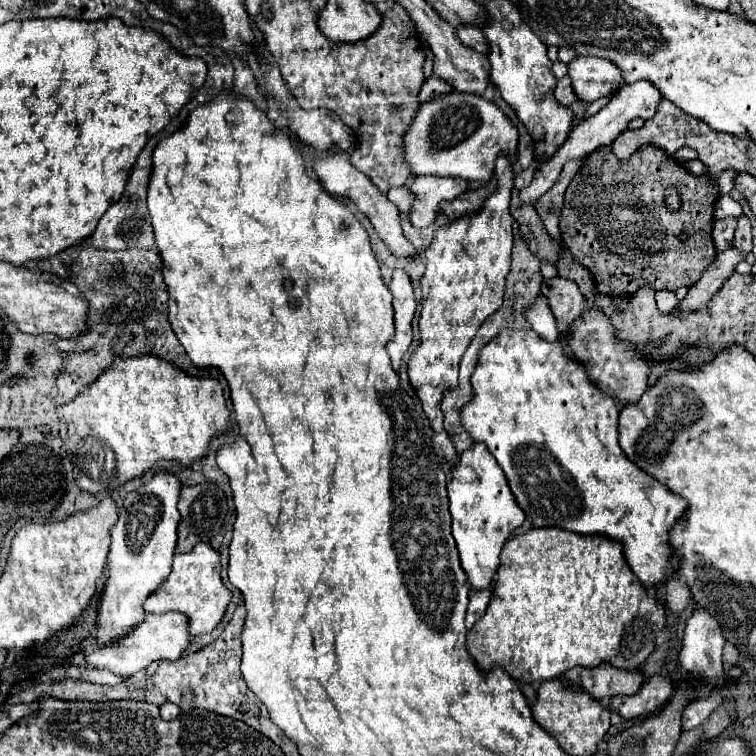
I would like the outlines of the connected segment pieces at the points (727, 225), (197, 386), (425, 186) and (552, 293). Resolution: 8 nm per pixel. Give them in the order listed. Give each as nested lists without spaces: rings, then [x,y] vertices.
[[[728,217],[728,219],[716,219],[714,221],[714,231],[712,231],[712,239],[716,245],[716,251],[724,251],[732,245],[734,239],[734,231],[736,231],[736,219]]]
[[[116,355],[114,363],[74,401],[58,405],[56,415],[60,439],[74,465],[76,485],[88,493],[120,487],[156,469],[162,461],[192,465],[206,455],[210,439],[226,431],[230,421],[226,397],[216,377],[186,373],[156,355]]]
[[[414,177],[410,191],[416,195],[416,203],[410,209],[410,221],[414,227],[428,227],[442,199],[454,199],[466,191],[464,179],[442,179],[442,177]]]
[[[552,277],[542,281],[542,295],[548,297],[550,307],[554,311],[554,317],[558,321],[560,339],[564,341],[564,335],[568,331],[568,323],[572,323],[586,307],[586,297],[580,293],[578,285],[564,277]]]

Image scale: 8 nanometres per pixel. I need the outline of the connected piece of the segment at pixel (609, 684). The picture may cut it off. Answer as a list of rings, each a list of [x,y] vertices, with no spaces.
[[[600,663],[598,667],[574,667],[564,677],[580,683],[584,691],[588,691],[598,701],[602,701],[604,697],[636,693],[644,683],[640,669],[624,671],[612,667],[610,663]]]

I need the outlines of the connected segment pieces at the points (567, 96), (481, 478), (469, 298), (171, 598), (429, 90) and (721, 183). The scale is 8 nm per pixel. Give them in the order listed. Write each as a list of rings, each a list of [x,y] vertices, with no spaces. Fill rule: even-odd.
[[[562,77],[562,79],[558,81],[558,87],[554,89],[554,97],[556,97],[558,103],[564,105],[564,107],[568,107],[572,101],[576,101],[576,95],[574,95],[574,91],[572,91],[572,87],[570,87],[570,79],[568,79],[568,77]]]
[[[476,443],[470,451],[462,453],[460,463],[452,469],[452,477],[448,481],[448,499],[452,513],[452,535],[456,539],[462,569],[468,575],[466,583],[470,589],[490,589],[500,567],[500,551],[512,537],[514,529],[524,523],[524,511],[518,507],[504,471],[486,445]]]
[[[506,153],[498,155],[494,177],[498,181],[498,189],[484,201],[484,205],[476,213],[468,213],[448,225],[442,225],[426,249],[426,271],[422,275],[422,311],[420,311],[420,347],[410,355],[408,375],[416,395],[422,401],[422,409],[434,429],[434,437],[438,439],[444,433],[442,427],[442,411],[440,401],[446,389],[458,385],[458,363],[474,339],[478,327],[490,317],[500,305],[506,289],[506,275],[510,271],[510,253],[514,247],[514,231],[512,231],[512,215],[510,215],[510,197],[514,189],[514,161],[506,157]]]
[[[198,543],[190,553],[174,553],[174,563],[168,579],[160,583],[160,587],[150,593],[142,605],[144,613],[168,613],[180,611],[188,617],[190,635],[210,633],[220,619],[232,599],[230,589],[222,583],[220,577],[220,555],[208,543]]]
[[[430,77],[430,79],[424,81],[418,99],[420,99],[420,101],[422,101],[422,99],[430,99],[430,95],[440,95],[440,93],[446,91],[446,89],[452,89],[452,87],[450,87],[448,83],[444,83],[444,81],[436,79],[436,77]]]
[[[728,169],[728,171],[724,171],[724,173],[718,177],[718,191],[720,191],[722,195],[726,195],[726,193],[732,191],[732,179],[734,179],[734,175],[736,175],[736,171]]]

